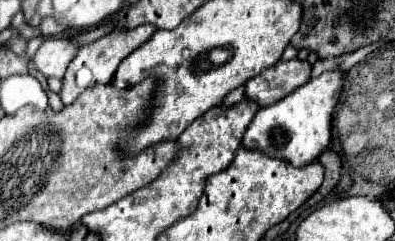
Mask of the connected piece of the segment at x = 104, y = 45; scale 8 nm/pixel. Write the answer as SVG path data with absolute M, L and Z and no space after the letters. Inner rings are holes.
M146 24L146 26L138 26L138 28L134 28L134 30L128 30L128 32L126 32L126 30L114 30L114 32L110 32L108 36L104 36L104 38L100 38L100 40L88 44L88 46L82 46L82 48L78 50L78 54L74 56L74 60L68 64L68 70L66 70L66 76L64 76L64 88L62 88L62 92L60 92L62 102L64 102L64 104L72 104L88 86L110 84L110 80L112 80L112 76L114 76L118 64L120 64L130 52L134 52L140 44L144 44L144 42L152 36L154 30L156 30L156 28L154 28L154 26L148 26L148 24Z

